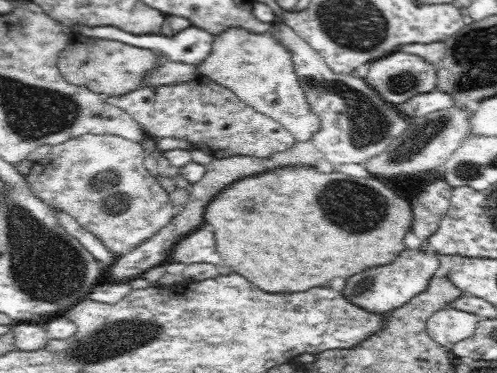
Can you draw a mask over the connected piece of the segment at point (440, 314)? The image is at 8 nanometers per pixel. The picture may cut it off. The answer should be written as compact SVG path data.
M449 307L441 308L427 320L426 333L440 346L450 347L458 341L471 337L481 319L480 316L465 311Z

